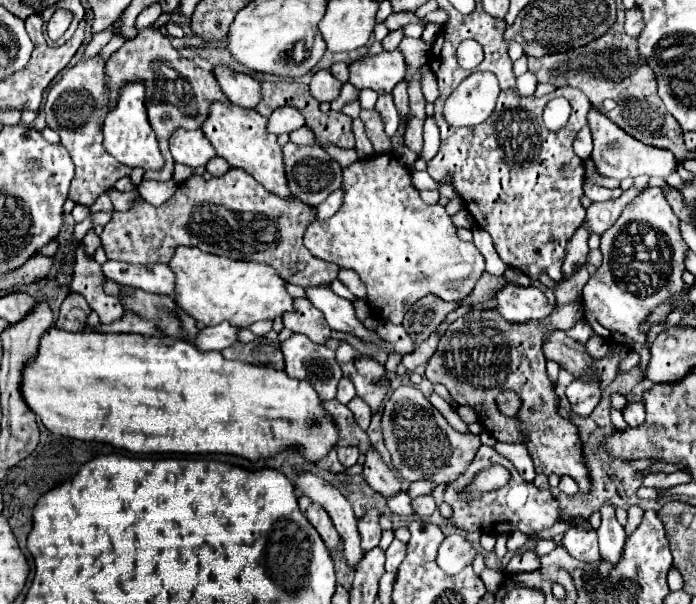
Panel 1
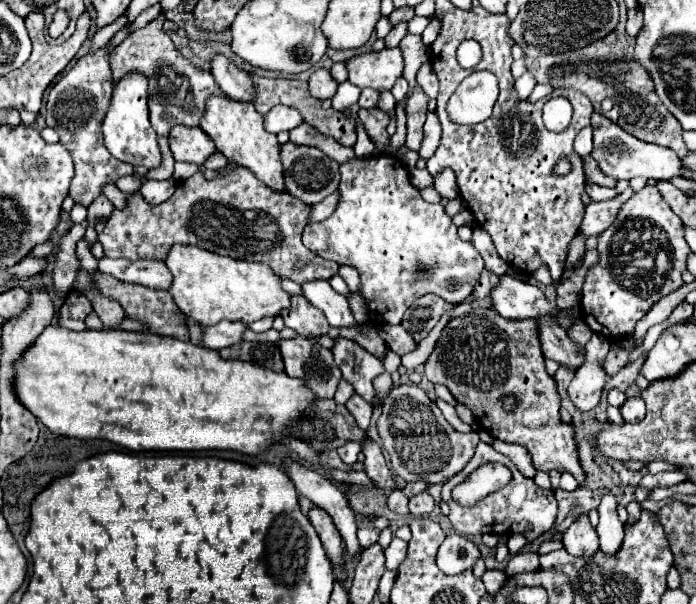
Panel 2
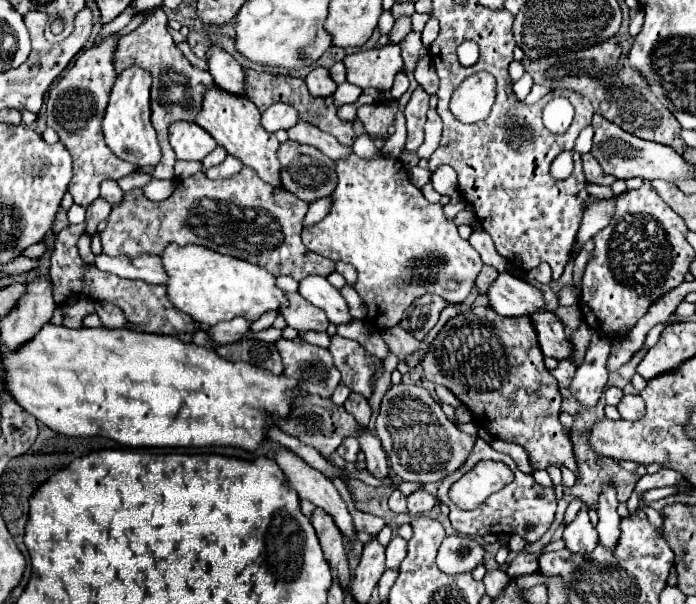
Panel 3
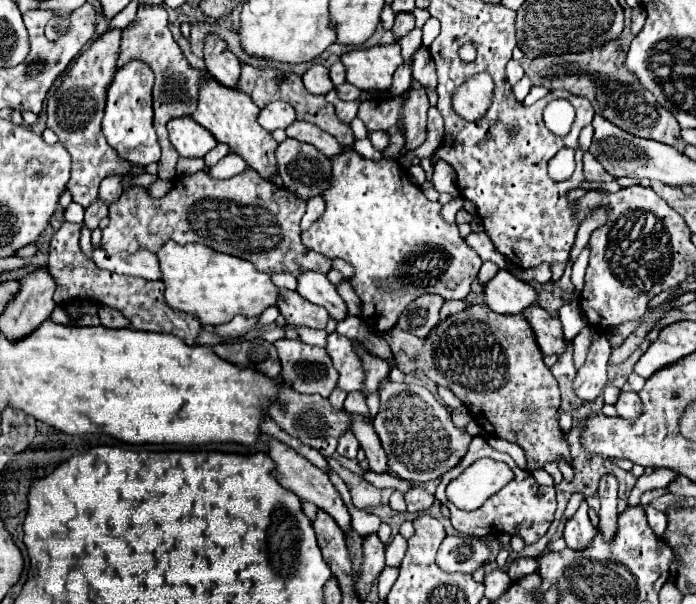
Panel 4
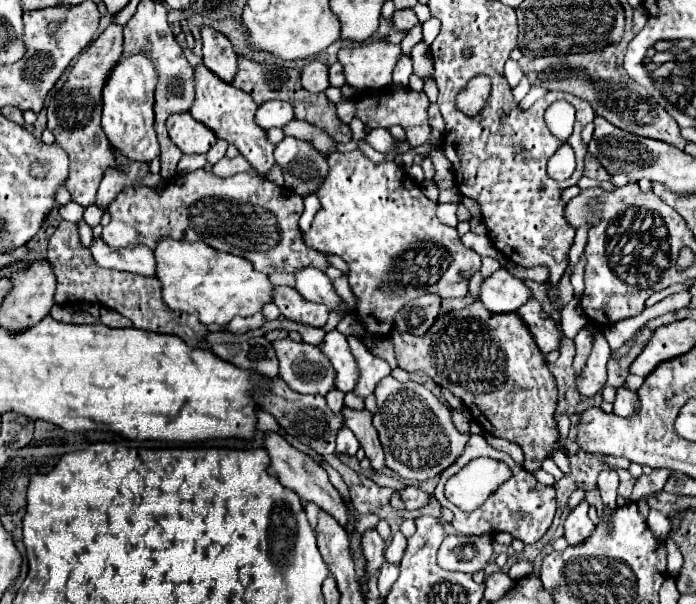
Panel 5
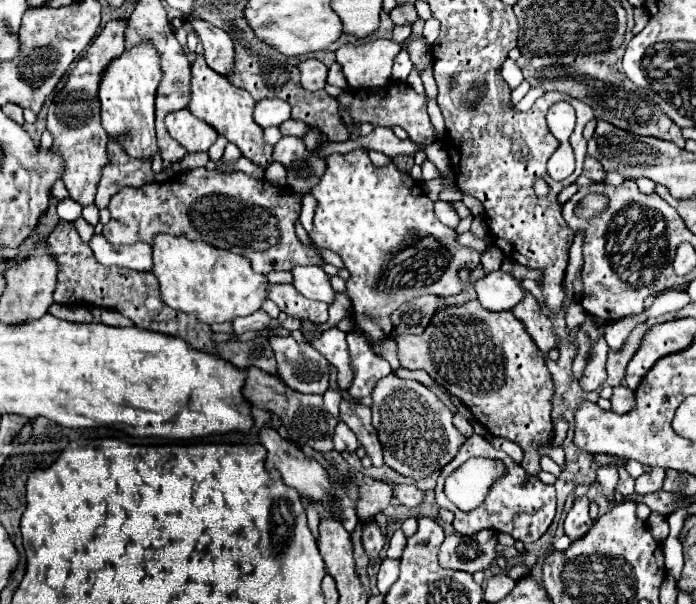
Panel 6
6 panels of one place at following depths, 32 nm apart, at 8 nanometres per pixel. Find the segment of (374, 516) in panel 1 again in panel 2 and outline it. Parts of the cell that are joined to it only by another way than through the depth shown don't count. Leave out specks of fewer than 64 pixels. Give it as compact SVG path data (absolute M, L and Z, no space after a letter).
M362 524L358 528L358 540L362 548L368 548L370 544L374 544L378 540L378 530L374 530L370 524Z

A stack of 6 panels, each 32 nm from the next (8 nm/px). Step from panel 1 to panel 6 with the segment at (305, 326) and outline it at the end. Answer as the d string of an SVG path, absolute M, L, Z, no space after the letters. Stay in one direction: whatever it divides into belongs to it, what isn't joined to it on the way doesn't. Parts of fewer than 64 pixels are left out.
M268 284L268 298L288 316L298 320L326 322L328 320L328 304L308 300L302 296L292 284Z

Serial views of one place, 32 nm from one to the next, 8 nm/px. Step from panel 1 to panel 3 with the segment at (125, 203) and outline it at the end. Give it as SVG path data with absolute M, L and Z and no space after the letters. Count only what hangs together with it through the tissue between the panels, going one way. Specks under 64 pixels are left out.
M104 180L104 184L100 186L100 196L112 204L118 204L122 200L122 190L118 186L116 180Z

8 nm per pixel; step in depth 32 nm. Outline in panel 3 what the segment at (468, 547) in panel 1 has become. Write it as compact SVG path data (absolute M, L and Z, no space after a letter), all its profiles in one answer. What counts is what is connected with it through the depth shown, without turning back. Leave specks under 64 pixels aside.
M446 536L438 550L436 564L446 574L472 572L480 562L484 562L484 556L486 556L486 550L476 540L464 536L462 540L454 542L454 546L452 546L452 536Z

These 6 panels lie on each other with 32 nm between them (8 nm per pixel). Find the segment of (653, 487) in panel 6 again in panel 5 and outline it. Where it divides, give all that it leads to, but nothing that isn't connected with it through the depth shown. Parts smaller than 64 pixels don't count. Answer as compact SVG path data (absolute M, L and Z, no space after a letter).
M654 468L654 470L642 474L636 480L636 484L634 484L634 490L630 494L630 502L638 502L644 494L656 494L656 492L660 492L664 488L668 476L670 476L670 472L664 470L664 468Z

